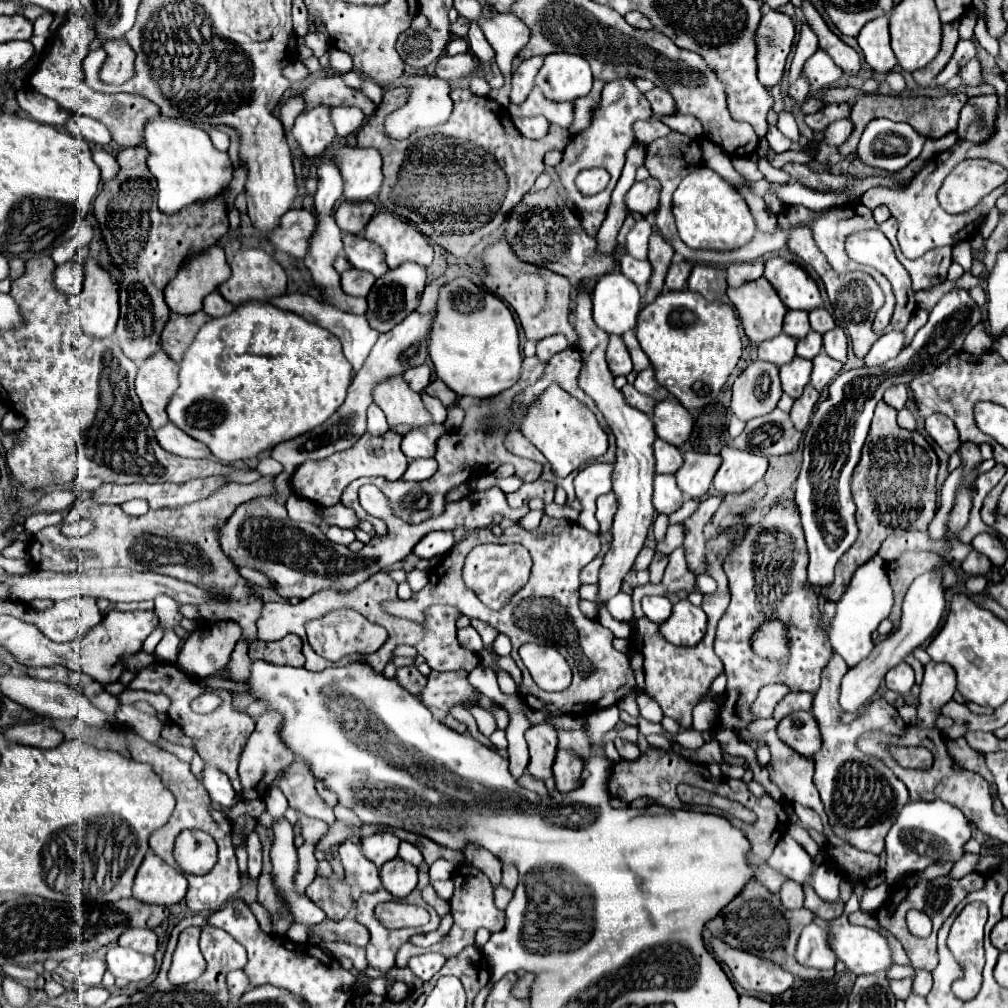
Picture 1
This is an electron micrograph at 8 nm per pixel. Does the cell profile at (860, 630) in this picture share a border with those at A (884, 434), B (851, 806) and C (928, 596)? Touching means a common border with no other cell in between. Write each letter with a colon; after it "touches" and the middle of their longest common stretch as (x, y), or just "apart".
A: touches (853, 574)
B: touches (842, 658)
C: touches (865, 658)

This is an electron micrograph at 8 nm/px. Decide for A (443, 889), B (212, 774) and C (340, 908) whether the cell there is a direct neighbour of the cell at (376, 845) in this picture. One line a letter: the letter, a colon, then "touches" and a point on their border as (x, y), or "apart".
A: apart
B: apart
C: apart

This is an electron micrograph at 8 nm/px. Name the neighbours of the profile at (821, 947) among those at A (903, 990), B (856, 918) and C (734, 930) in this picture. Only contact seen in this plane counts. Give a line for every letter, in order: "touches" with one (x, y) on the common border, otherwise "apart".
A: apart
B: apart
C: touches (797, 942)

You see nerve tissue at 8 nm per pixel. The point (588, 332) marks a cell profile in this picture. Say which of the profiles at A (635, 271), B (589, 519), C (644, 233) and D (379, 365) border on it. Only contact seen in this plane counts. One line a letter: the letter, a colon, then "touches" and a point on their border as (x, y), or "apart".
A: apart
B: touches (611, 477)
C: apart
D: apart

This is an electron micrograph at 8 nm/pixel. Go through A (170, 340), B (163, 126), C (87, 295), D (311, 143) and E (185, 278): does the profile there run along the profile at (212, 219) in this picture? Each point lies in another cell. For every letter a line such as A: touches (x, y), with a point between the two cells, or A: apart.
A: touches (162, 330)
B: touches (156, 185)
C: touches (119, 309)
D: apart
E: touches (176, 273)

